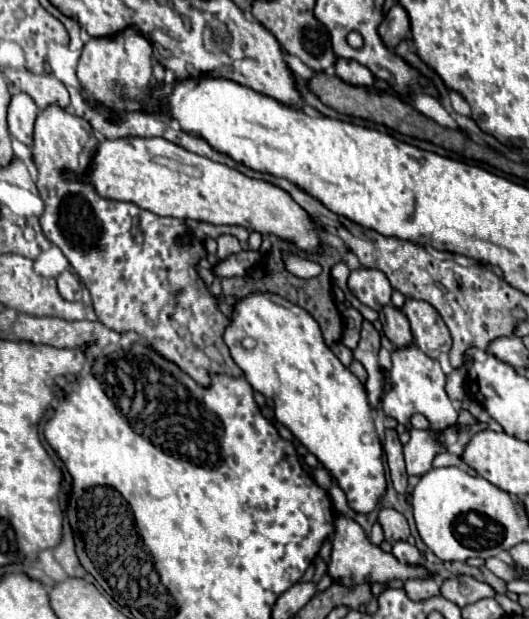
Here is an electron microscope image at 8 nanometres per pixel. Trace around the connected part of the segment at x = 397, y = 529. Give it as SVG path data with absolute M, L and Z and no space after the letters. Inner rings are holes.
M380 509L378 513L378 523L384 529L384 539L388 543L396 543L400 539L408 539L410 537L410 527L408 521L402 513L398 513L396 509Z

